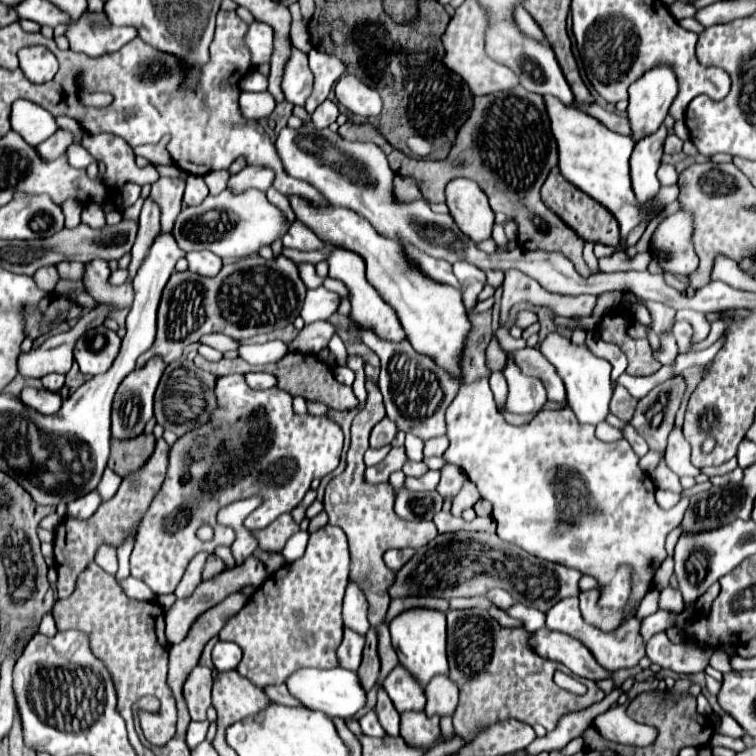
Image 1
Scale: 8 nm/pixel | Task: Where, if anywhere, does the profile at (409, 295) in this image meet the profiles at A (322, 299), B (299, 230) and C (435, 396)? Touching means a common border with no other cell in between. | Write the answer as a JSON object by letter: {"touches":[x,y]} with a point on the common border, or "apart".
{"A":"apart","B":{"touches":[312,232]},"C":{"touches":[432,359]}}

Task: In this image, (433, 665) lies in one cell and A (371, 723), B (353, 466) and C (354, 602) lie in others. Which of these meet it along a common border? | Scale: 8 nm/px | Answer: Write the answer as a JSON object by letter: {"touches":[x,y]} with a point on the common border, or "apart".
{"A":"apart","B":{"touches":[392,644]},"C":"apart"}

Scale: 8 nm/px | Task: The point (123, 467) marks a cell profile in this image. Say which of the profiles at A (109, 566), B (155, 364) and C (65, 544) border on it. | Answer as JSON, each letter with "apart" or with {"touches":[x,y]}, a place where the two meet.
{"A":"apart","B":{"touches":[126,439]},"C":{"touches":[144,462]}}

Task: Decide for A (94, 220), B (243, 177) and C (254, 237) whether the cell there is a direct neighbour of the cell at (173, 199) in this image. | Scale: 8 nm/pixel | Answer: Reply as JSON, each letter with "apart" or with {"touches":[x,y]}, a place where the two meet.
{"A":"apart","B":"apart","C":{"touches":[175,220]}}

